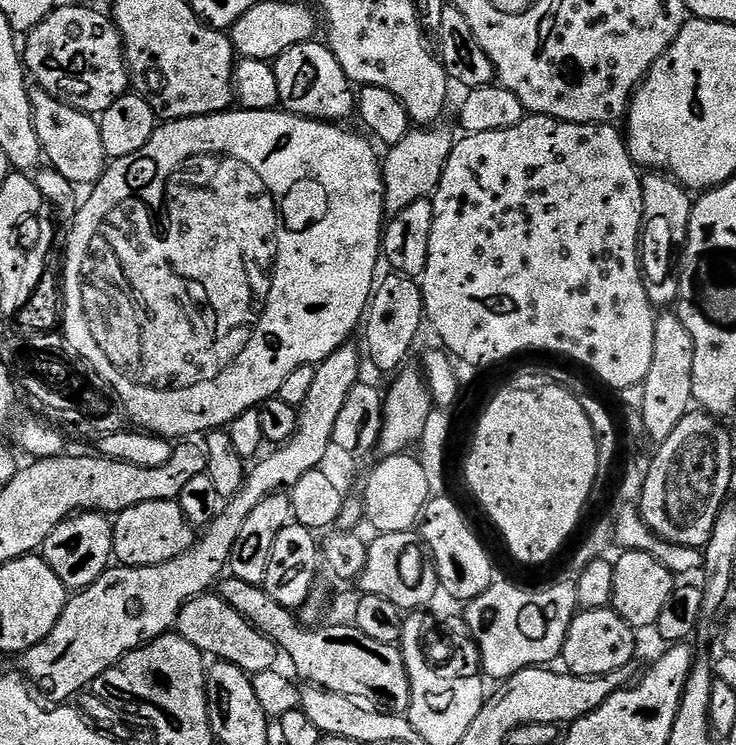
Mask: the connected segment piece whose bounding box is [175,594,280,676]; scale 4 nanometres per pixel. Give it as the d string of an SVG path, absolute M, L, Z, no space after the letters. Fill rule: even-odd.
M218 594L196 596L187 603L179 612L175 629L177 635L186 638L192 646L206 656L214 656L213 659L236 665L249 675L253 676L277 667L279 647L262 635Z

